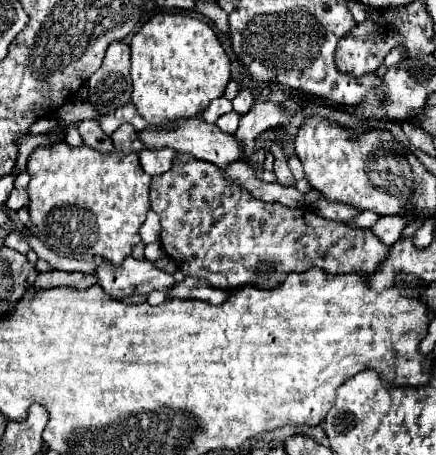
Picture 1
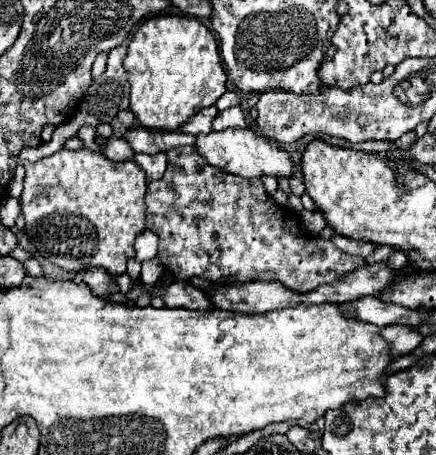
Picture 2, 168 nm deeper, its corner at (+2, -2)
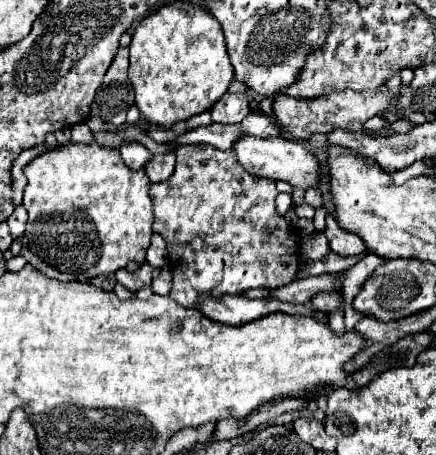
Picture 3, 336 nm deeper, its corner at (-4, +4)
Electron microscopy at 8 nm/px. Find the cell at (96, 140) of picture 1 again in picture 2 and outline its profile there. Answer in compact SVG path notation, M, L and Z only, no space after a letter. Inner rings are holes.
M112 135L110 139L108 139L108 143L106 143L106 147L102 147L102 153L110 159L110 161L130 161L130 159L134 159L134 151L132 151L132 147L126 143L126 139L122 139L122 137L116 137L116 135Z

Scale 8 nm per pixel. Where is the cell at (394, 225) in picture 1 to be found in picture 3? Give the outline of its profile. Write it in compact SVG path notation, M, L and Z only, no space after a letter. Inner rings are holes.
M332 215L326 217L326 229L324 229L328 241L330 241L330 251L338 255L358 255L366 251L366 245L362 245L362 239L356 237L354 233L346 233L340 229L336 219Z

